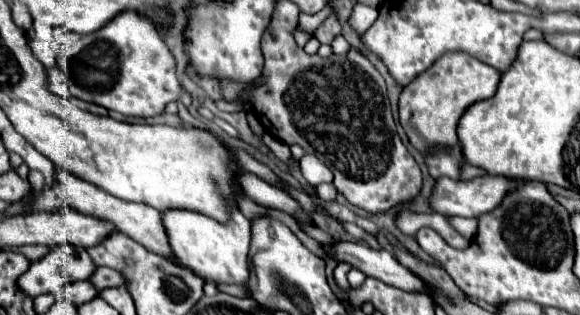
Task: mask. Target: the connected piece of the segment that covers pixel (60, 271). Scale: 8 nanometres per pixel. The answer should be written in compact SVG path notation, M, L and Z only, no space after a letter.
M61 244L51 248L41 260L33 262L25 276L19 278L19 288L31 298L39 294L63 294L67 282L87 280L93 276L97 266L85 248Z

